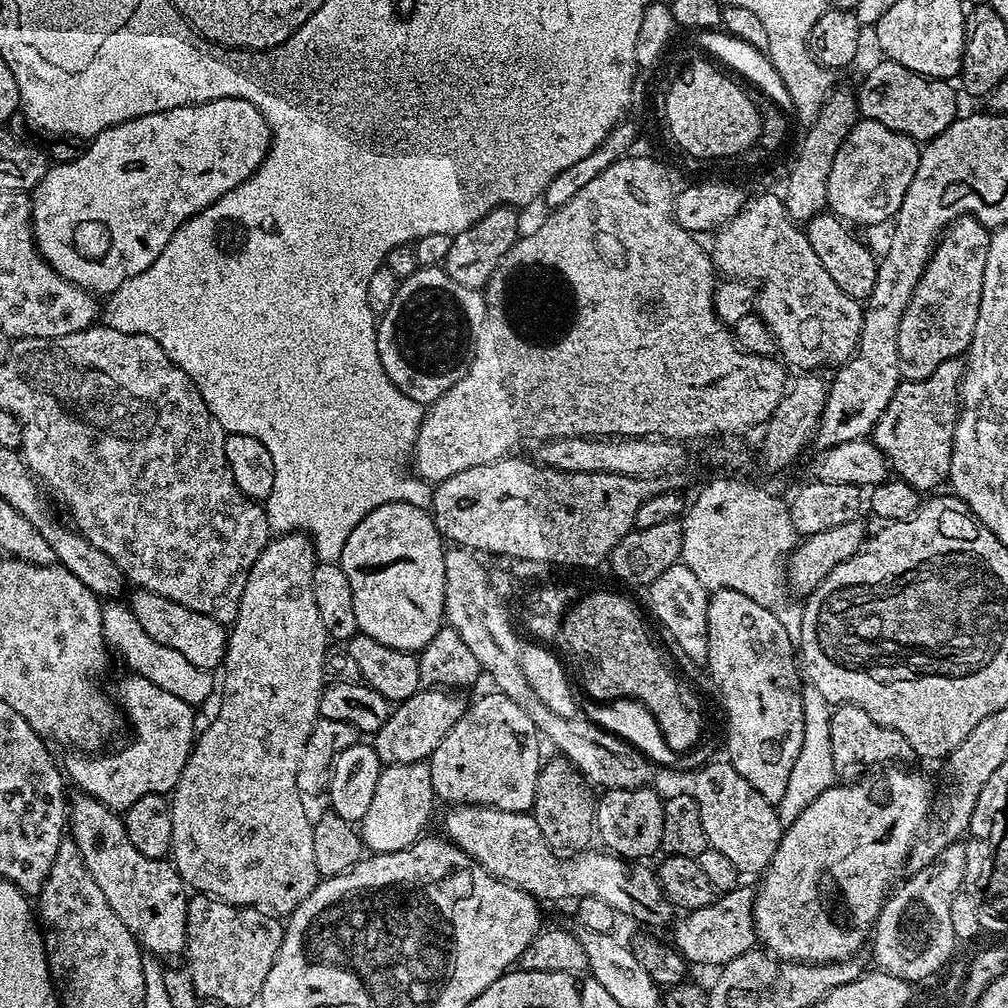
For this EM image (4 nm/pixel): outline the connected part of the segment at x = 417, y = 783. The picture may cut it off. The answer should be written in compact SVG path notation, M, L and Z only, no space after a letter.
M427 763L390 764L381 771L374 799L366 814L358 821L360 839L369 853L397 852L409 848L425 835L424 827L432 816L432 779Z

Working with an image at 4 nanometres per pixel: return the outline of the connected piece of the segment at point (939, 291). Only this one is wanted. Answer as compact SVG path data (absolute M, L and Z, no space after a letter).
M962 216L945 228L898 326L898 358L904 380L926 378L942 362L967 353L974 322L978 322L986 250L990 250L990 229L972 216Z

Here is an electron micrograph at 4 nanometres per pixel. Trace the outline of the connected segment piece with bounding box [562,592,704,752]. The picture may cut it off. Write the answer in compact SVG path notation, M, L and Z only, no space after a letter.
M592 592L575 601L564 618L562 640L576 655L580 680L596 702L637 700L652 712L670 750L691 752L704 732L700 704L684 692L680 680L664 665L654 641L644 629L644 620L624 596L616 592Z

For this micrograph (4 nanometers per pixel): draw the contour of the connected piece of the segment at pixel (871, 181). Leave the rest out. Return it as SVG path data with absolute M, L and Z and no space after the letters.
M859 119L830 168L828 208L839 219L852 224L887 225L902 206L902 198L906 198L914 170L918 170L921 151L921 145L906 134L898 134L890 130L890 126L882 126L882 122Z

